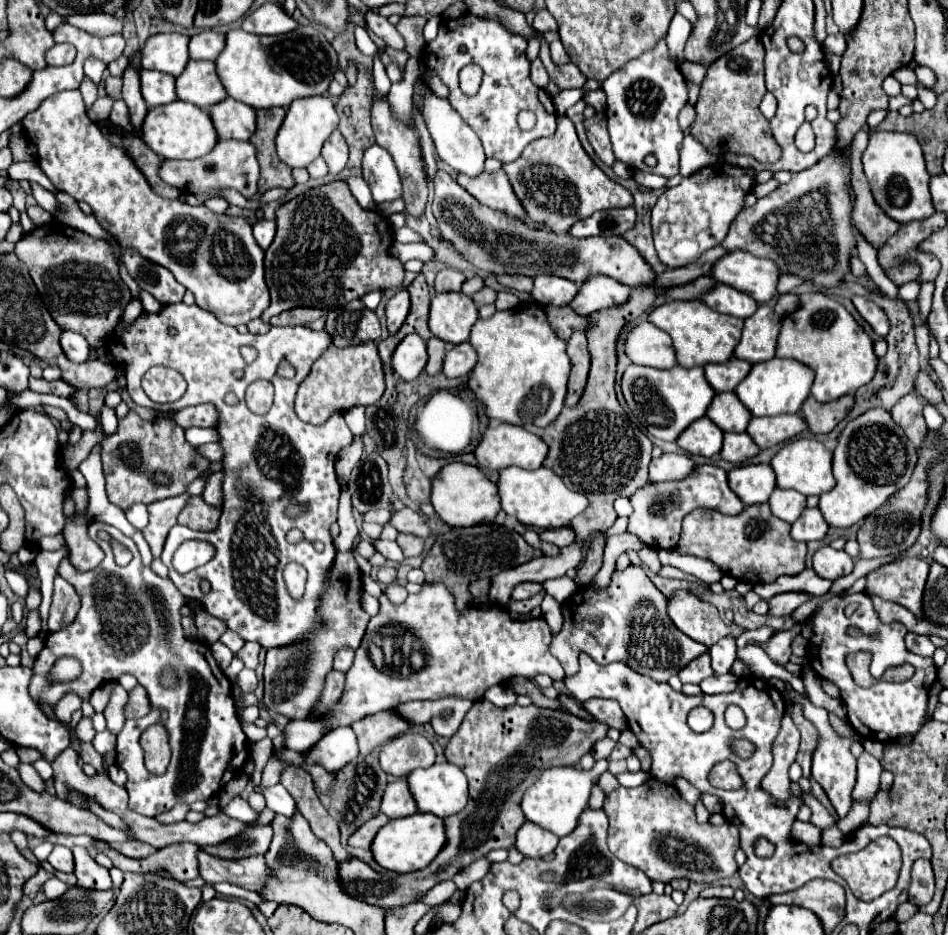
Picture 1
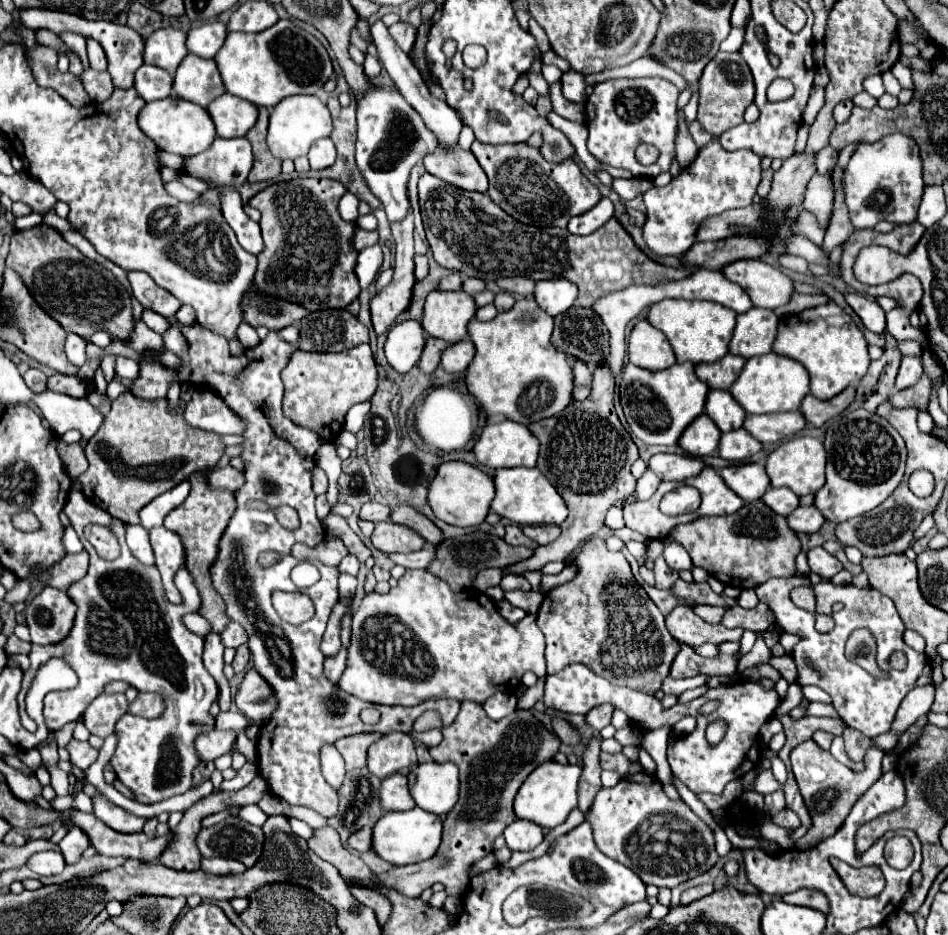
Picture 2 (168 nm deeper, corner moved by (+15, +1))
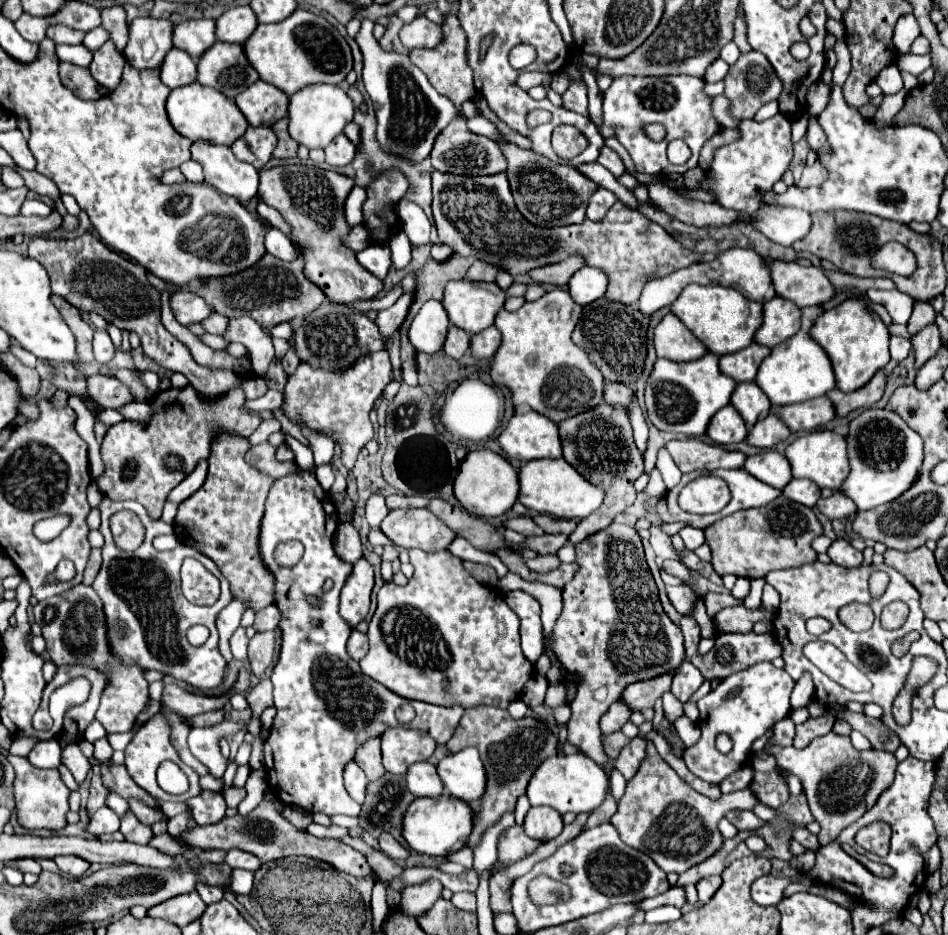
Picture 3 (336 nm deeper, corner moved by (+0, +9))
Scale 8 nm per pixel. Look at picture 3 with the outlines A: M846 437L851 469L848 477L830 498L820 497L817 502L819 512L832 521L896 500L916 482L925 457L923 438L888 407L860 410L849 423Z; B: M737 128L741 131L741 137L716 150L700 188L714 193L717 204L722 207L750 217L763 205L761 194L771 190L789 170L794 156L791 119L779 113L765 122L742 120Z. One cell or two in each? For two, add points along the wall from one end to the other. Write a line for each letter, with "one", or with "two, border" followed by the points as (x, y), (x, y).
A: two, border (838, 491), (847, 496), (857, 510)
B: one

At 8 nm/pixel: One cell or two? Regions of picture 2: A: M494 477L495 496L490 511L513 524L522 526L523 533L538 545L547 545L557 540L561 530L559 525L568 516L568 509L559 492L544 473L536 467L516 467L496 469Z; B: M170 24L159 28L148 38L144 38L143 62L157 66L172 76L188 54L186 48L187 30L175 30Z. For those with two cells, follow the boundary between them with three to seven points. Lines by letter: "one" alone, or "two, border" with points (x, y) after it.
A: two, border (558, 525), (530, 524), (522, 527)
B: one

